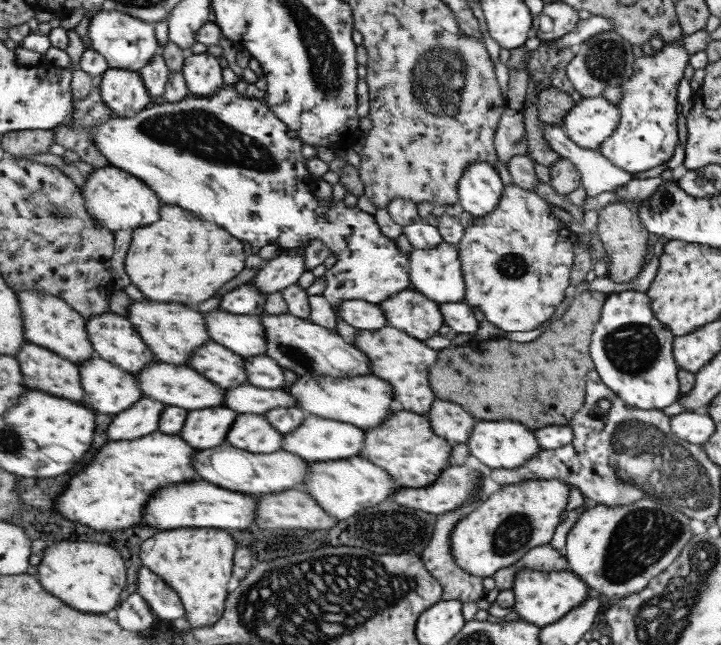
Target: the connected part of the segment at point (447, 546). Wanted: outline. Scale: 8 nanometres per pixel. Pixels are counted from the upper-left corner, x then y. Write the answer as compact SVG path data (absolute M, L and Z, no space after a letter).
M463 505L458 509L438 515L437 526L435 526L435 534L428 542L423 550L421 557L427 570L442 584L444 588L442 600L462 600L466 602L477 602L481 598L485 598L487 589L484 587L484 579L469 574L464 568L457 564L456 556L452 553L452 535L455 528L466 517L467 505Z

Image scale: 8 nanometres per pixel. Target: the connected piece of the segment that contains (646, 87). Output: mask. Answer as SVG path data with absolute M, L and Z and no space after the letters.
M664 44L653 56L635 58L632 73L620 85L621 98L617 102L620 118L618 126L598 146L598 151L621 170L634 174L665 164L673 156L677 140L677 83L688 64L687 52L681 44Z

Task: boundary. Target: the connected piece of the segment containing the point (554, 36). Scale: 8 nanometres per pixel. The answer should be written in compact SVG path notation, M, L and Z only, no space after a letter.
M563 1L554 3L546 3L543 6L541 14L549 16L552 20L552 29L543 32L543 30L536 30L536 36L543 42L557 42L561 40L562 36L568 35L576 28L576 24L580 22L577 15L577 9Z

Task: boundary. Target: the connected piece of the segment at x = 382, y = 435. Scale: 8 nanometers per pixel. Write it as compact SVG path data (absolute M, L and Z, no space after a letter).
M398 407L387 424L365 432L367 444L364 446L363 457L375 465L381 465L401 488L429 486L451 466L449 460L453 452L452 443L443 436L437 436L437 433L433 432L433 422L420 413Z

